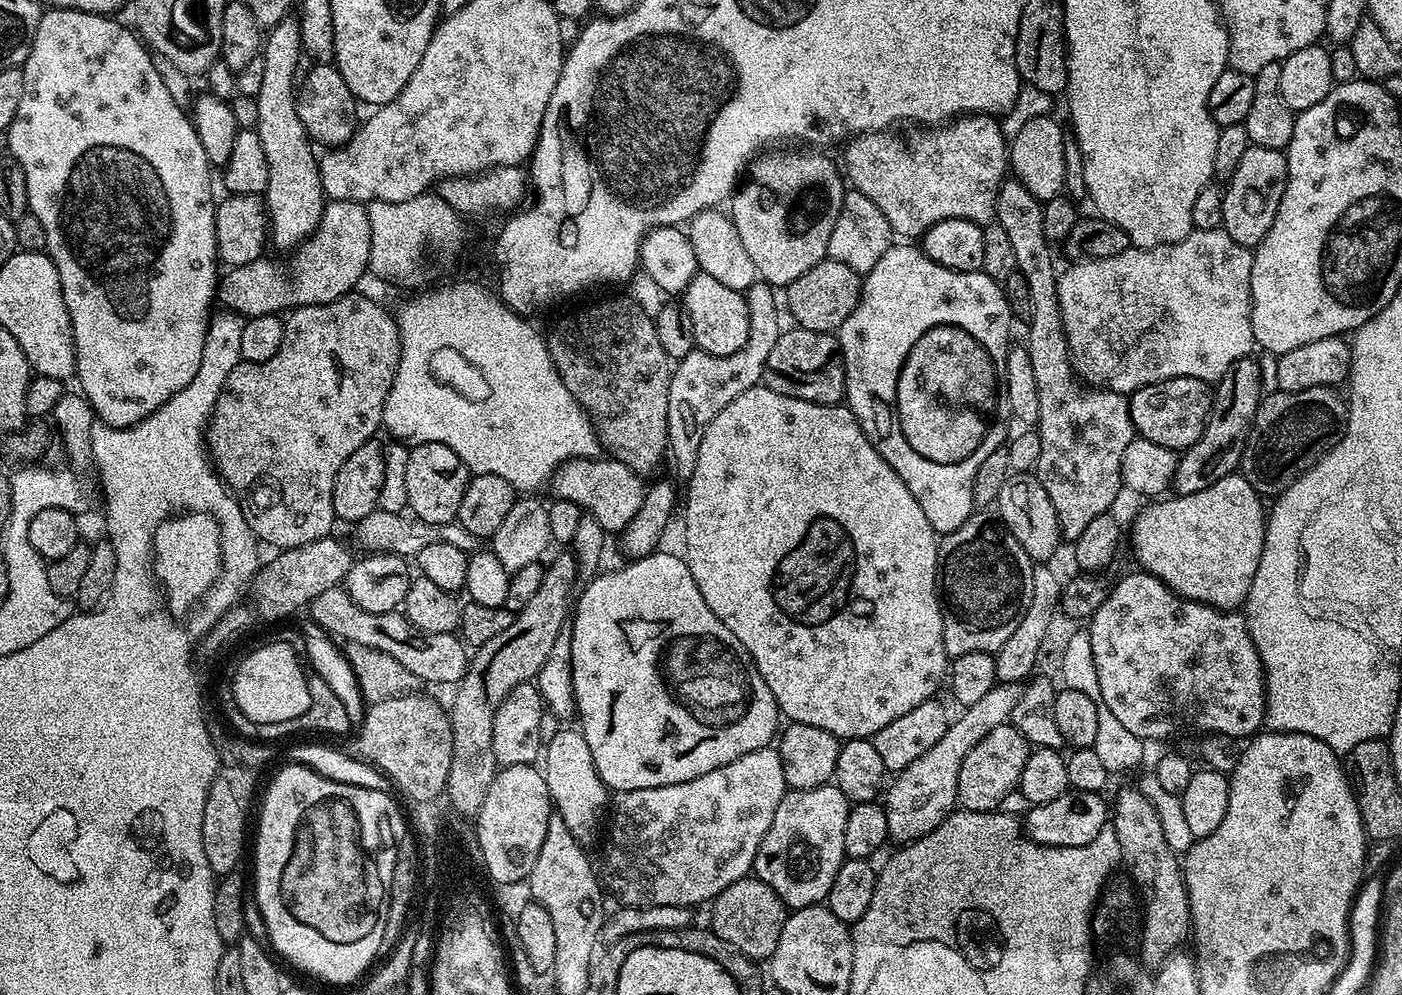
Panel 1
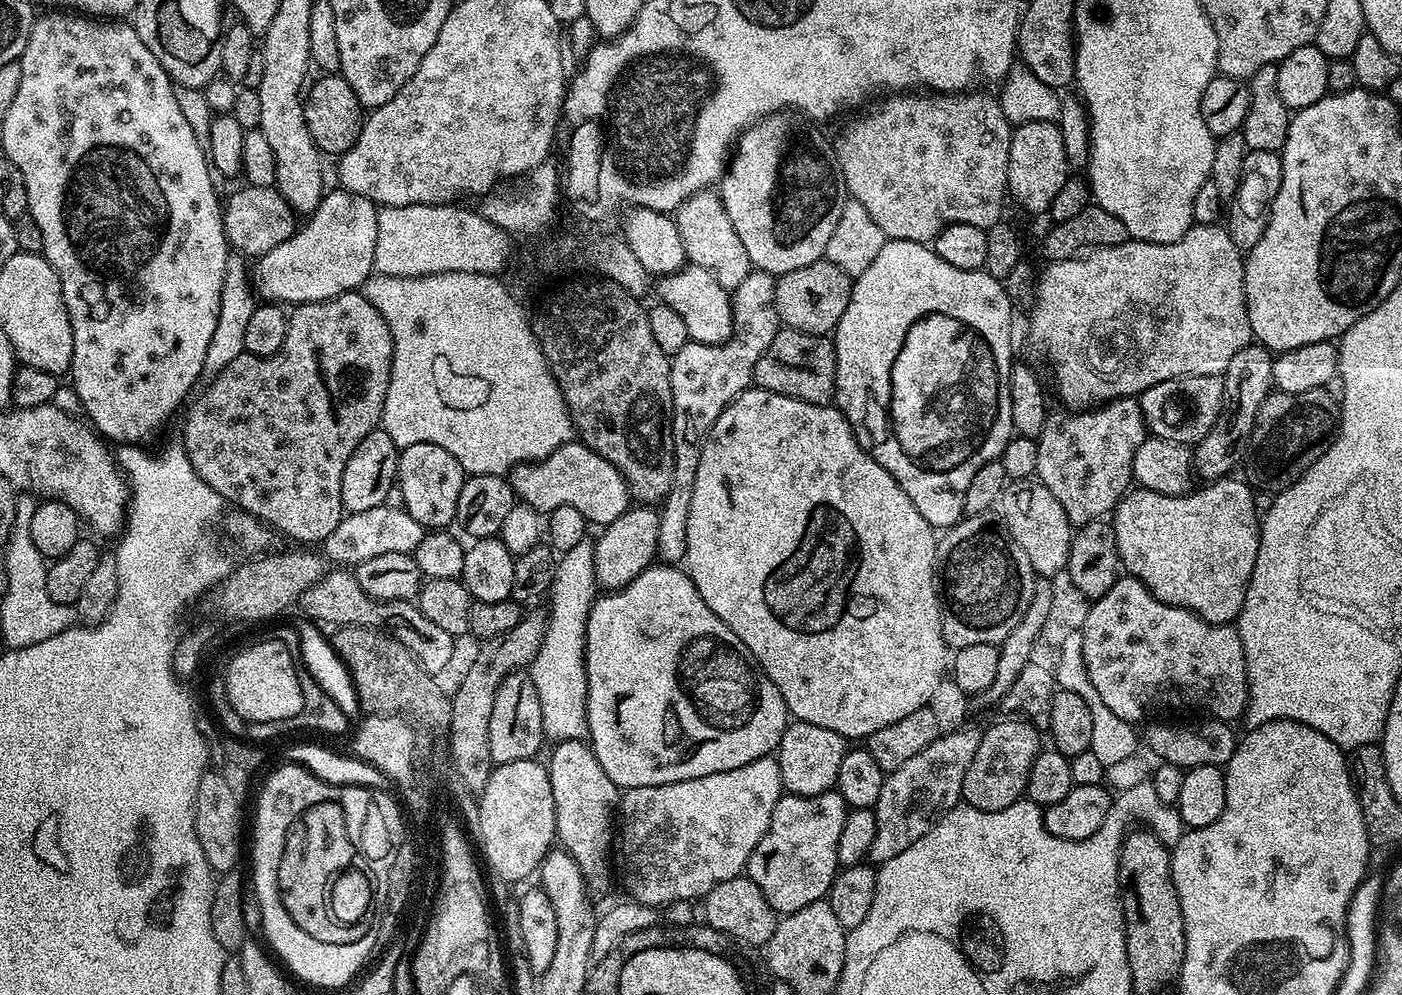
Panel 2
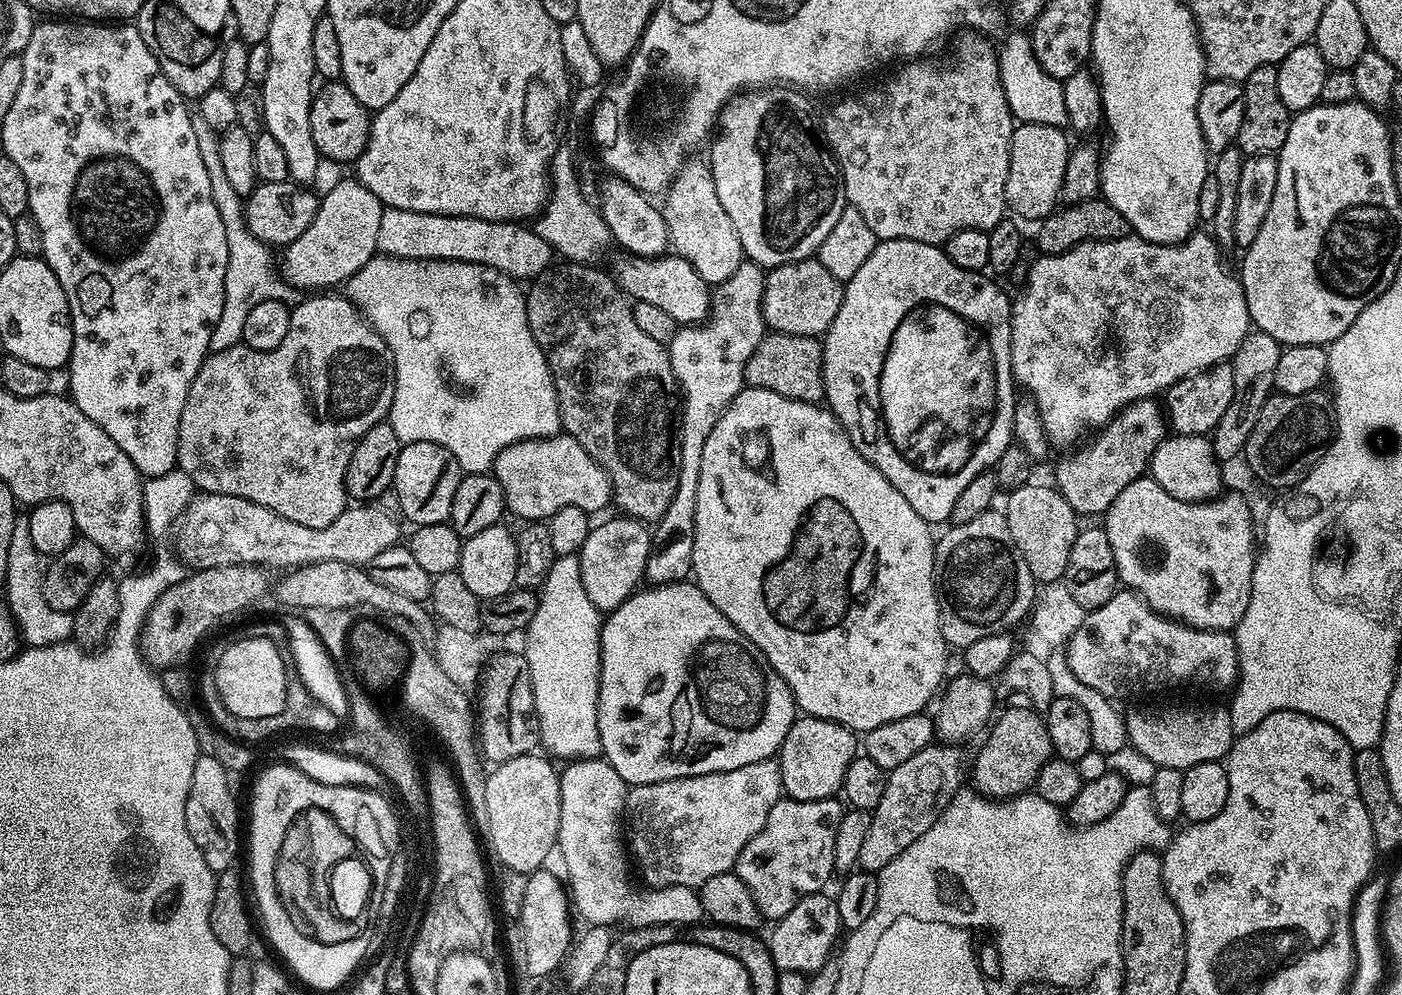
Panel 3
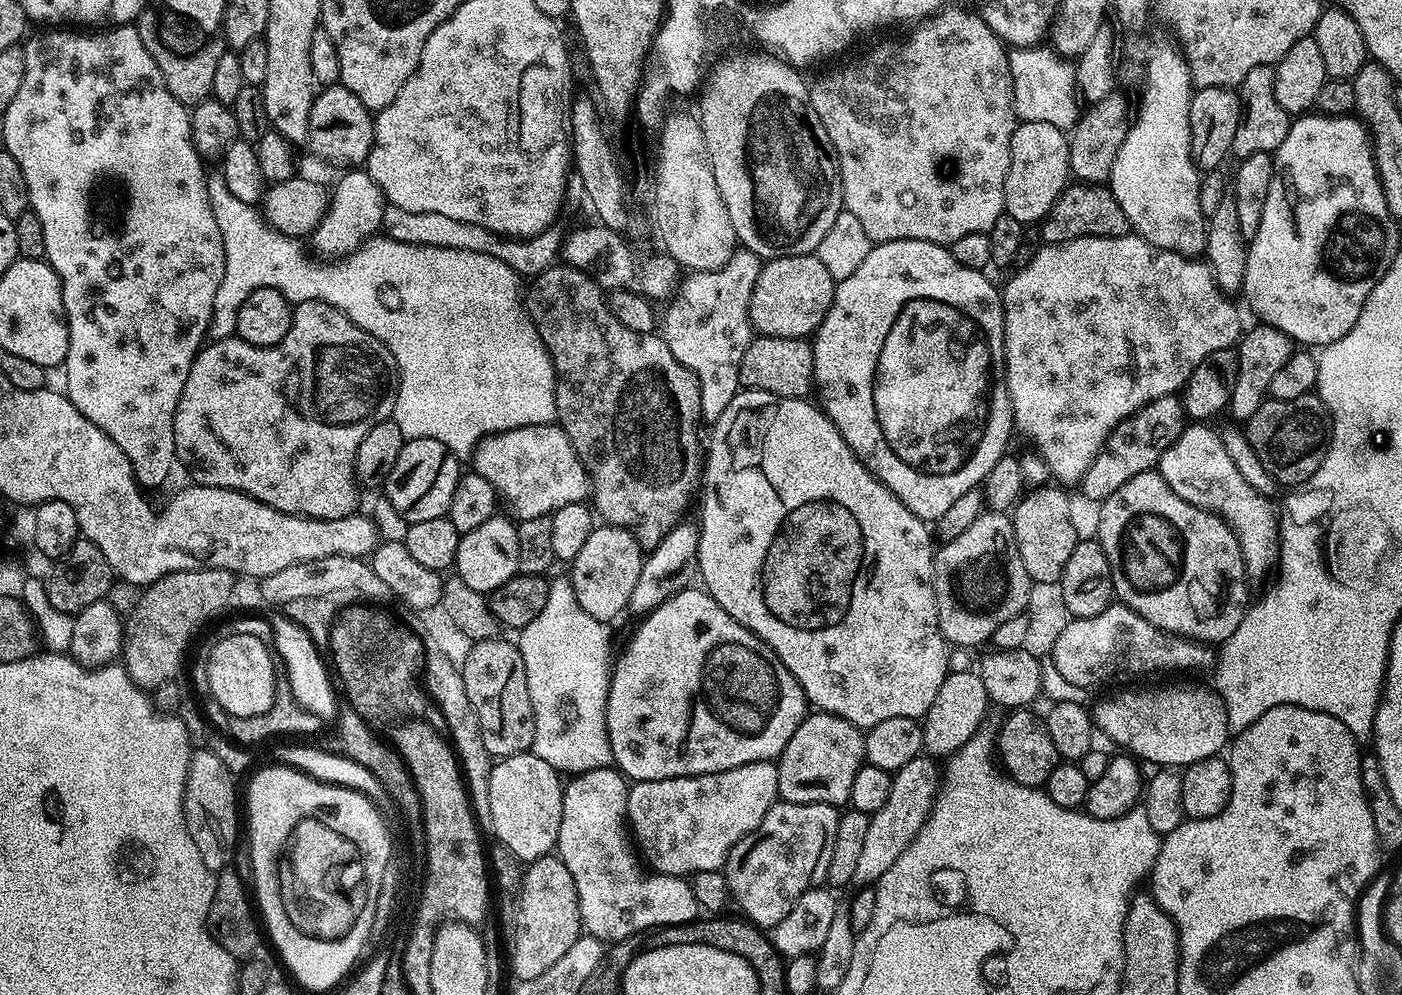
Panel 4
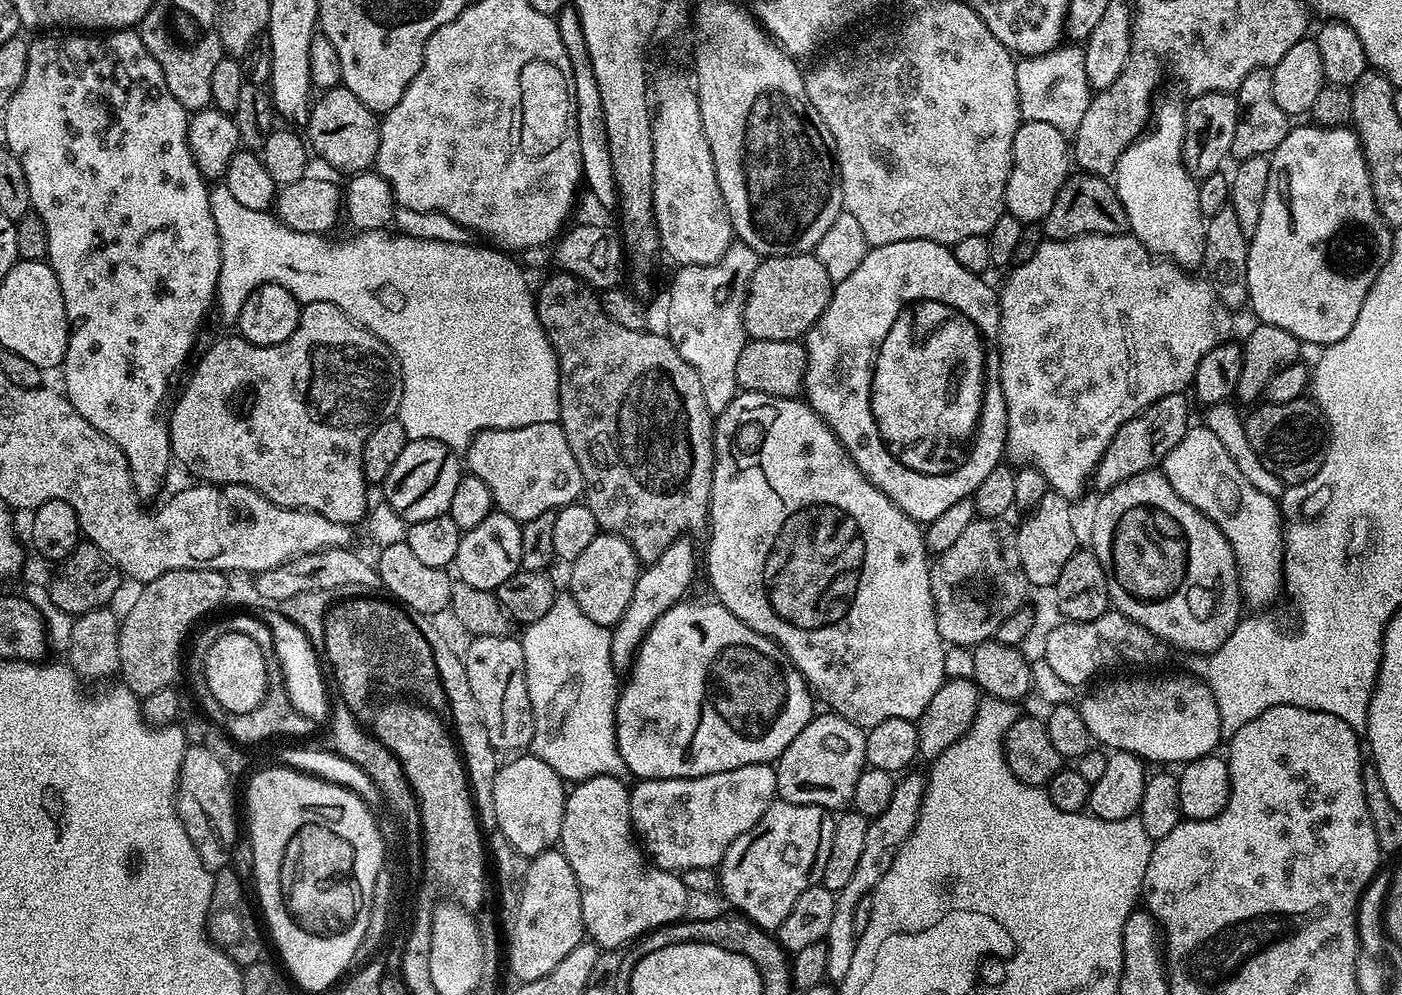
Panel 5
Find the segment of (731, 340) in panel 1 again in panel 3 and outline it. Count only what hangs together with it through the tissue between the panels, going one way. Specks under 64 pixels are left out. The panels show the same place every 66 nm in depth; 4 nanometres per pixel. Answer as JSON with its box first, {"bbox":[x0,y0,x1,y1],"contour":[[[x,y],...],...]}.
{"bbox":[614,254,710,326],"contour":[[[665,254],[655,258],[646,256],[627,257],[624,268],[614,272],[620,289],[633,301],[650,302],[650,306],[658,306],[666,310],[670,318],[676,320],[677,325],[691,326],[708,319],[710,315],[710,286],[686,262],[686,258],[675,254]]]}

